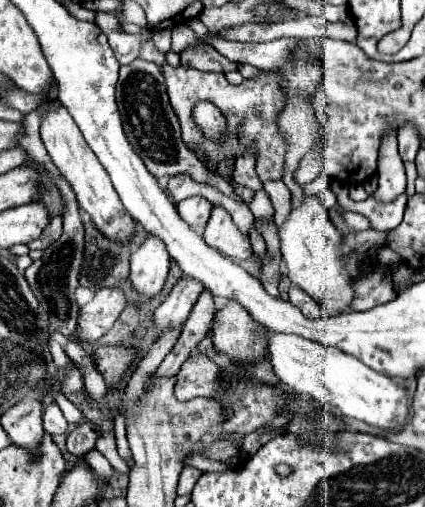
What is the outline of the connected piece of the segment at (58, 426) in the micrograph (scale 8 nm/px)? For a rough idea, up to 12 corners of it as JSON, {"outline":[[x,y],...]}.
{"outline":[[55,401],[43,407],[43,427],[51,435],[69,425]]}

